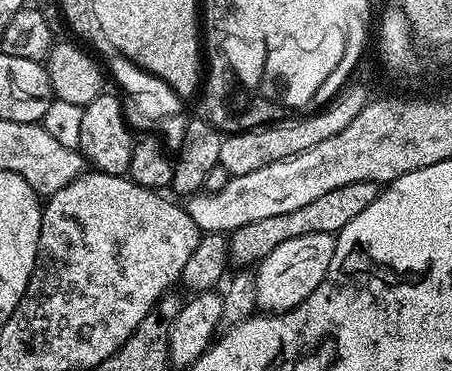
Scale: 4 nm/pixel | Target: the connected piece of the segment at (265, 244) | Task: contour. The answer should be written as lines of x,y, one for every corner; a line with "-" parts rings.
373,180
365,182
349,182
349,186
337,186
337,190
329,190
329,194
321,194
314,202
298,210
289,210
289,214
273,214
273,218
261,218
261,222
249,222
249,226
241,226
236,232
230,233
227,242
227,255
232,265
255,266
264,260
273,249
281,246
281,242
289,242
289,238
301,238
301,234
321,234
329,232
337,234
361,210
366,210
373,198
377,198
381,191
380,185

